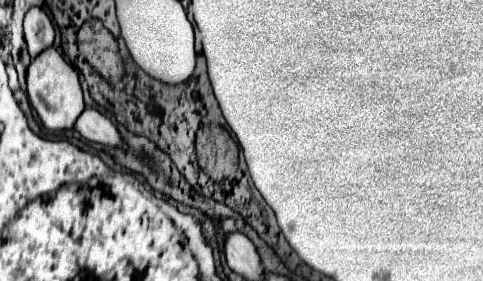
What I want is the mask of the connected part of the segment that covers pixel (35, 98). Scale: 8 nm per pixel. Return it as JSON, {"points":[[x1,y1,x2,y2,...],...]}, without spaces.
{"points":[[54,47,44,49,36,59,32,59,28,67,28,99,44,127,52,131,72,129,76,117,86,107,82,101,82,87,76,69,70,63,66,63,64,57]]}

